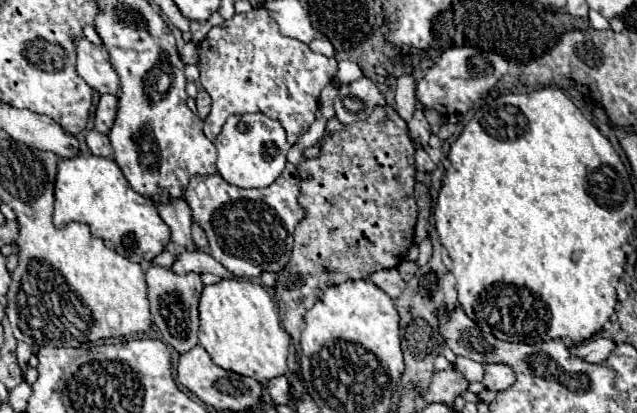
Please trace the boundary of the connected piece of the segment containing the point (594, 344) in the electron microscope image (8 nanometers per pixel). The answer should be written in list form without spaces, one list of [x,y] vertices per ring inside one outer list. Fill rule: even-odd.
[[[590,338],[590,340],[586,340],[586,342],[578,344],[578,346],[572,346],[570,352],[574,356],[590,362],[590,364],[600,364],[600,362],[604,362],[608,358],[608,354],[612,352],[614,346],[616,344],[612,340],[608,340],[608,338]]]

